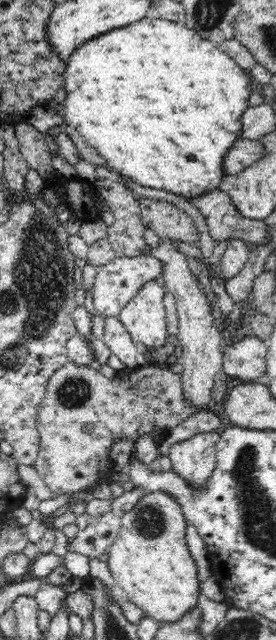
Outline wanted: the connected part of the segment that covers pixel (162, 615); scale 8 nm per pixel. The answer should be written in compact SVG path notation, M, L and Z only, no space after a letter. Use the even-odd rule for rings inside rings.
M146 493L132 511L122 516L120 533L108 554L108 569L116 585L126 591L130 603L158 621L176 621L197 604L199 584L184 541L184 519L173 498L164 493Z

